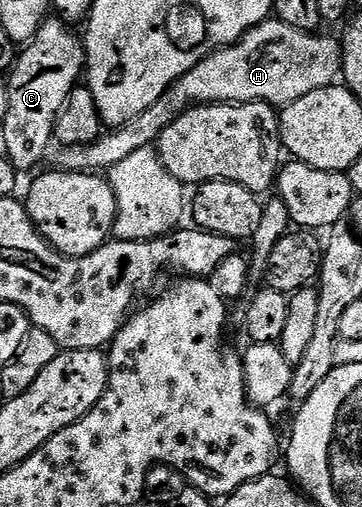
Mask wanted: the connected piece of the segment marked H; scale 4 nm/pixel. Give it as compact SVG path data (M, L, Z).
M277 17L266 19L261 25L257 25L252 31L246 31L242 37L238 39L233 45L223 47L220 51L214 51L209 57L205 57L197 65L193 65L193 69L189 69L189 73L185 73L173 84L165 94L162 95L156 103L149 109L145 109L145 113L141 113L137 117L133 117L133 121L129 121L124 127L116 127L108 130L106 133L99 136L97 141L93 141L87 147L65 147L62 148L56 157L54 166L60 171L82 171L84 173L107 173L110 172L113 165L117 165L117 161L125 161L125 157L130 157L132 153L137 153L137 149L145 149L146 147L158 144L159 134L171 124L176 117L181 113L185 113L187 108L204 103L269 103L276 109L282 109L287 104L297 101L297 97L305 97L305 93L313 93L313 89L325 89L332 86L340 78L343 70L343 48L338 38L330 39L329 36L323 35L324 33L312 33L310 31L302 31L301 29L293 29L293 25L283 23Z

